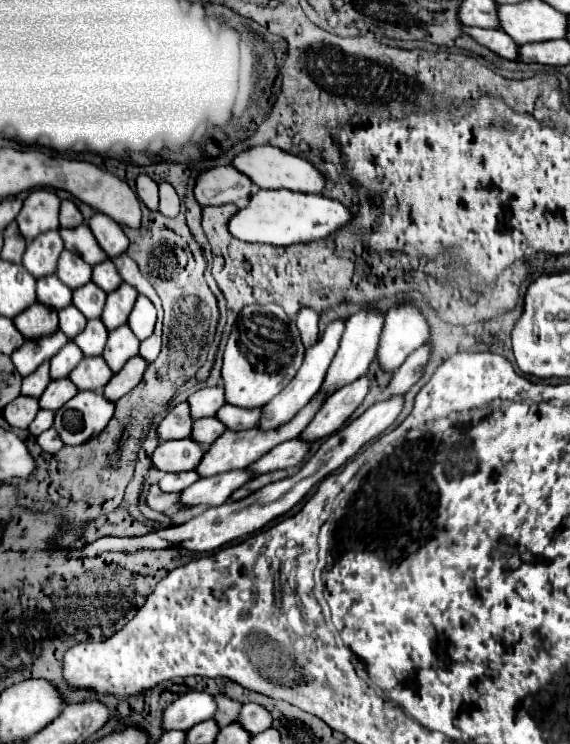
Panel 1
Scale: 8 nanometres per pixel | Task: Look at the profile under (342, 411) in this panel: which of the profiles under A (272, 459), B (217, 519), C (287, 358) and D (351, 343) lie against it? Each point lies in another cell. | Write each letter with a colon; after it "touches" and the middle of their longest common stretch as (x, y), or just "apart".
A: touches (306, 439)
B: touches (337, 430)
C: apart
D: touches (348, 384)

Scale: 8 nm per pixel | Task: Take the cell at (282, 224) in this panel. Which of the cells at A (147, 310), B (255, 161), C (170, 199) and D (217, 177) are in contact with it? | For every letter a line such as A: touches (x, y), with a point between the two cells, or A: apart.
A: apart
B: touches (289, 189)
C: apart
D: touches (248, 200)

